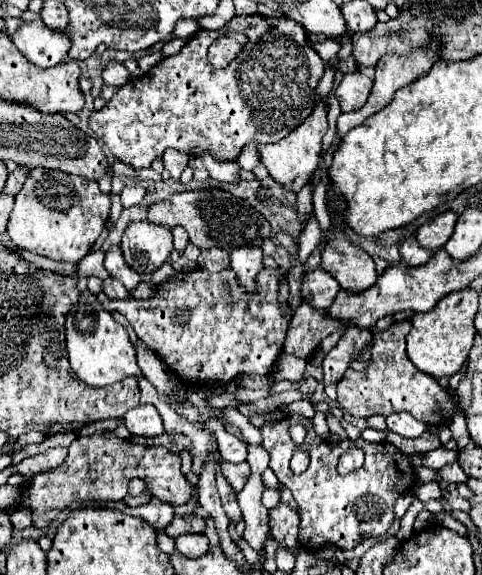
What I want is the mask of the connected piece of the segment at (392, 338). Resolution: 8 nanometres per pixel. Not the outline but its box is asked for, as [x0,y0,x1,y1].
[338,320,462,428]

